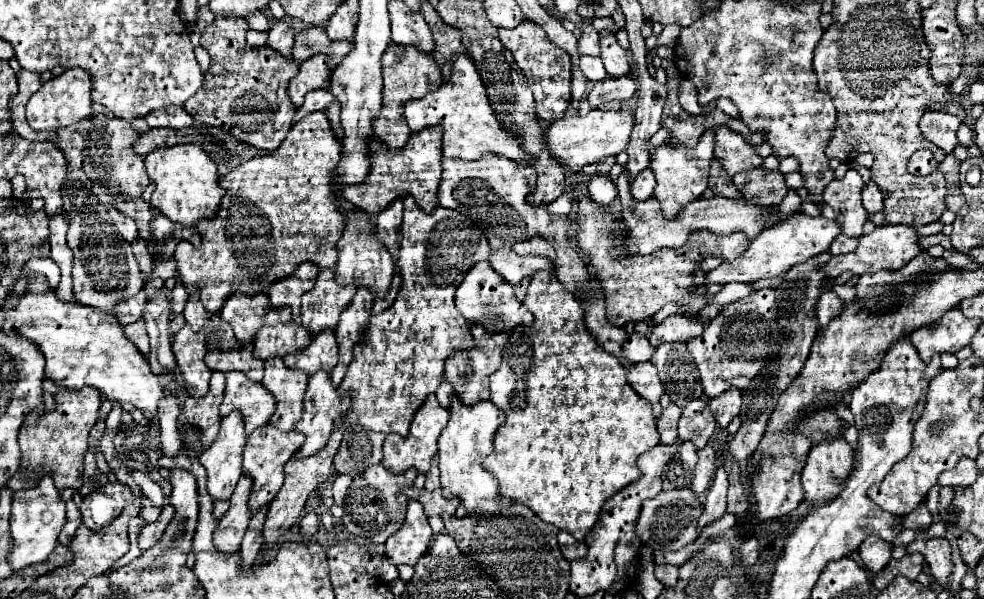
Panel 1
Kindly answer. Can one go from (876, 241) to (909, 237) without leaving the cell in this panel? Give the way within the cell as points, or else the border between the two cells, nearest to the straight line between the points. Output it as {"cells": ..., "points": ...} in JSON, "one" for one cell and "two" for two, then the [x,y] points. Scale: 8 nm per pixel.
{"cells":"one","points":[[890,240]]}

